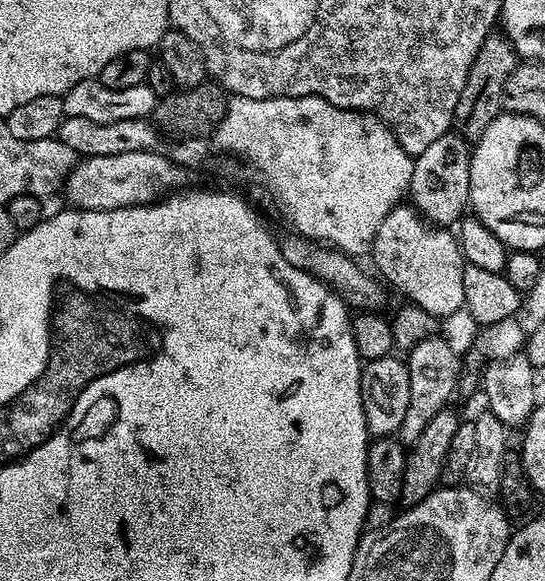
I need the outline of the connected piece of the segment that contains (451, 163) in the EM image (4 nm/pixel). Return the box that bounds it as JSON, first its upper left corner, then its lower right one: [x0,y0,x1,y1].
[407,129,471,225]

